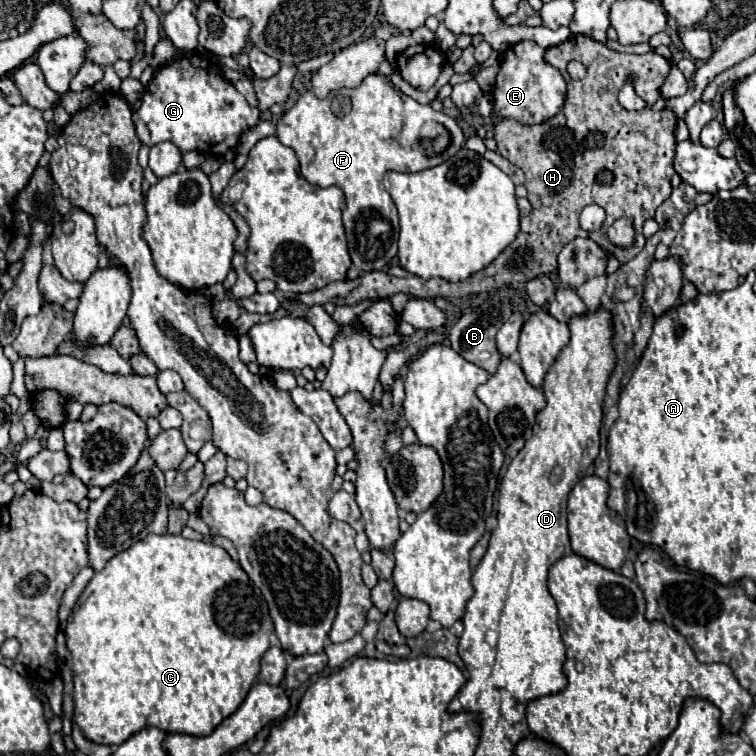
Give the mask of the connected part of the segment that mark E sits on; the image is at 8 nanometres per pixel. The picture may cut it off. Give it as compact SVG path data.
M521 40L507 48L499 60L499 74L493 86L493 114L497 120L511 118L519 124L543 124L563 110L567 84L557 68L545 62L545 48L533 40Z

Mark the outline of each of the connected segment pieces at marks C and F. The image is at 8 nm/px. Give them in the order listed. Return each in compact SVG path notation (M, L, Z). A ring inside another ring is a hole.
M151 534L145 540L139 540L133 544L129 550L119 552L113 556L103 570L95 572L95 576L89 580L85 586L83 594L79 596L65 628L67 636L67 650L71 652L71 662L73 662L73 704L75 704L75 722L89 738L91 742L97 744L123 744L129 740L135 732L143 730L145 726L155 726L163 732L181 732L181 734L191 734L191 736L207 736L219 726L225 718L229 718L245 700L249 688L257 682L259 676L259 662L265 650L269 648L269 638L273 632L273 622L267 612L267 604L261 598L261 594L255 590L253 582L249 576L243 572L243 568L233 562L233 558L215 544L205 544L197 540L187 540L183 536L173 536L173 534Z
M379 74L367 76L361 86L357 88L341 88L331 92L325 100L317 100L311 90L303 92L295 106L285 112L277 122L277 138L281 144L295 150L301 166L301 174L307 182L317 184L321 188L327 186L339 186L345 196L345 208L342 213L342 221L347 232L347 244L349 244L349 256L353 260L353 266L365 274L373 270L383 270L395 256L397 256L397 240L399 240L399 218L397 218L397 206L393 198L383 188L385 172L421 172L433 166L439 166L447 162L459 148L465 146L465 134L461 126L447 114L435 112L429 104L419 104L417 100L405 96L399 92L387 78ZM427 120L437 120L449 132L453 132L453 152L449 150L439 156L425 156L419 154L419 130Z

